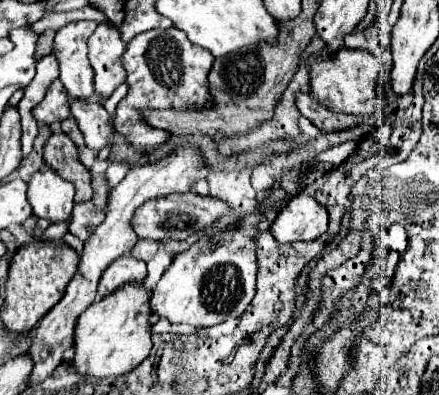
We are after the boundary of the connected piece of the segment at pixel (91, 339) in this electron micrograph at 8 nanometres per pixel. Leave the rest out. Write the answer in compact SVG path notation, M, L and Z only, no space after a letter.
M129 282L91 304L81 316L75 330L75 356L73 364L85 376L95 378L117 378L137 368L153 346L151 342L151 294L145 290L143 282Z

